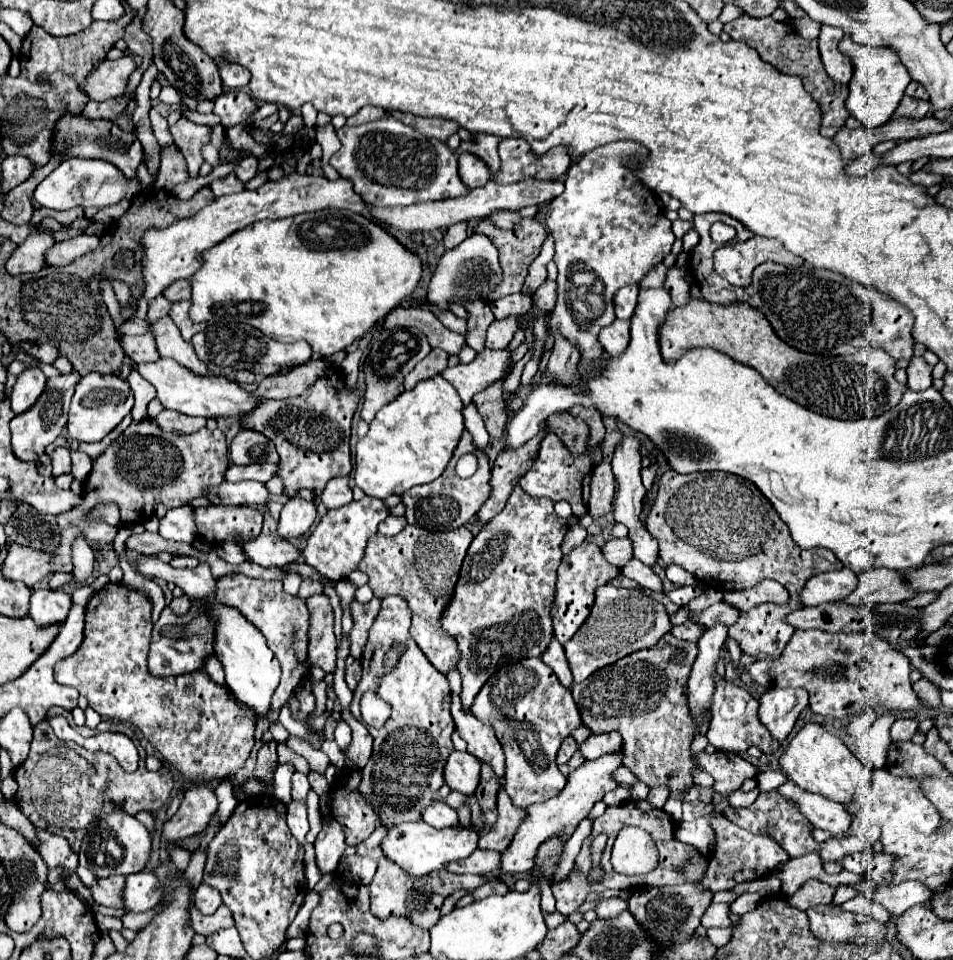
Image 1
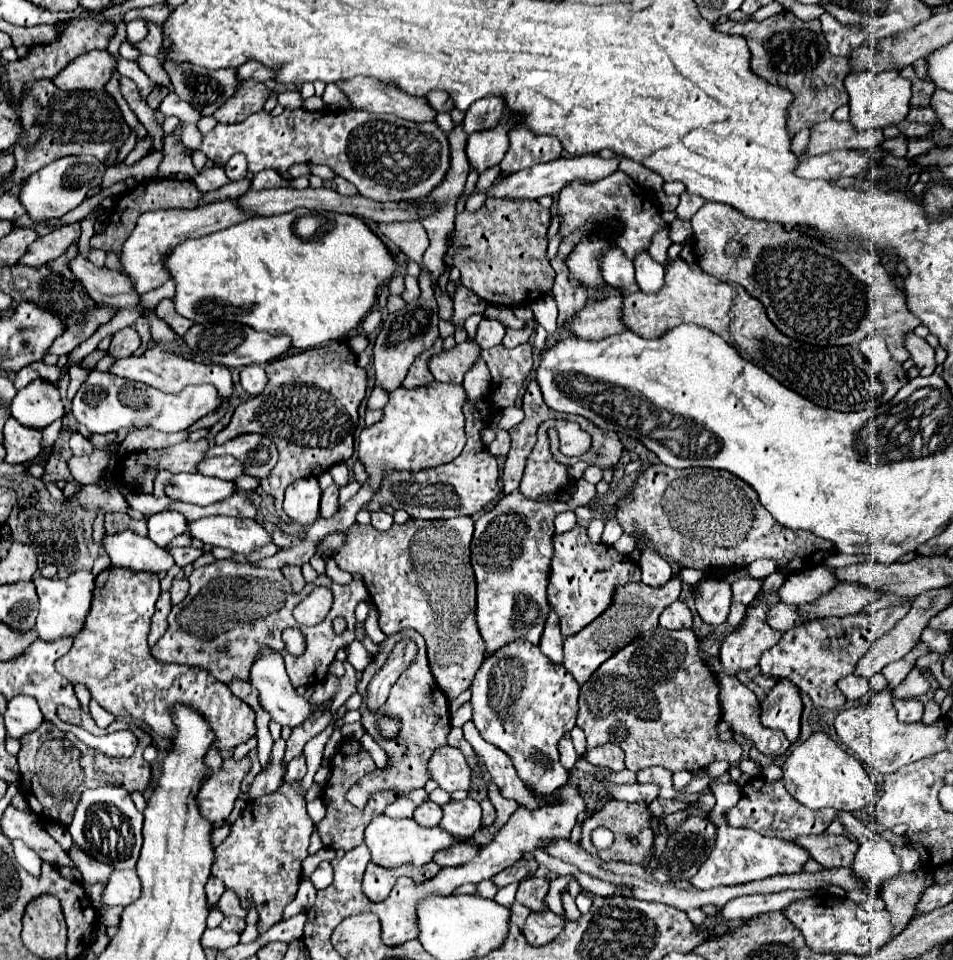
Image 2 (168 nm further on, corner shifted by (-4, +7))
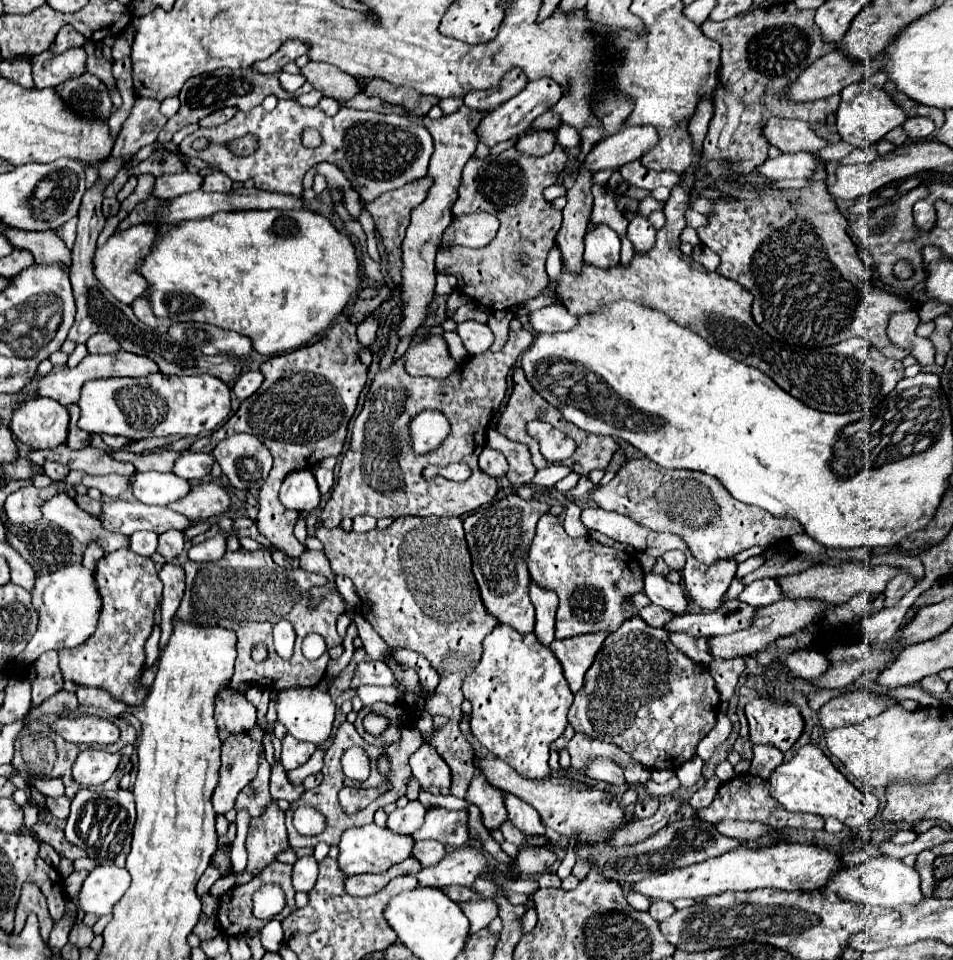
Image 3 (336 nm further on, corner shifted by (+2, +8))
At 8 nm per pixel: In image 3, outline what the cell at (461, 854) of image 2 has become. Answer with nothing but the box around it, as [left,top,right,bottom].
[412,841,444,867]

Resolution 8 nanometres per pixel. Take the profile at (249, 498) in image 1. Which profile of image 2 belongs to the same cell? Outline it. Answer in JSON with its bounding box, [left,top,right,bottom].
[166,472,236,506]

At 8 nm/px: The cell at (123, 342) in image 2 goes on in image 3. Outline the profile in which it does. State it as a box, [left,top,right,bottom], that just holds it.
[86,333,120,353]

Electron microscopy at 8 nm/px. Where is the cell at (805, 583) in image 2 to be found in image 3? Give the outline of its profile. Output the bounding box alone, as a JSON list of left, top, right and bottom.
[738,579,780,607]

